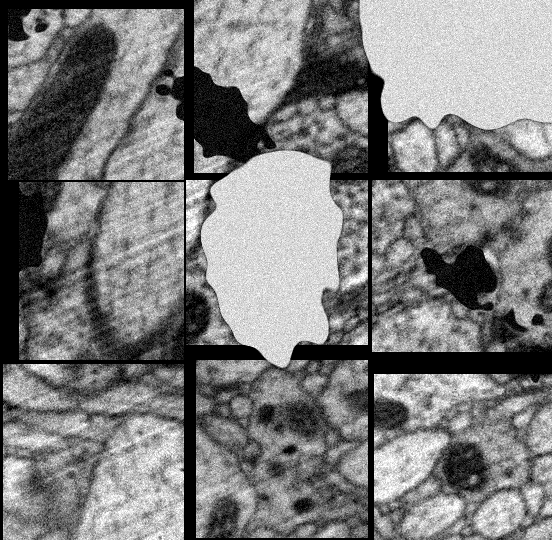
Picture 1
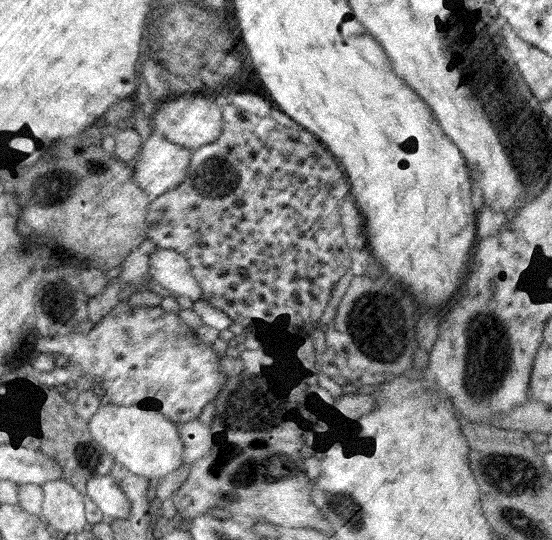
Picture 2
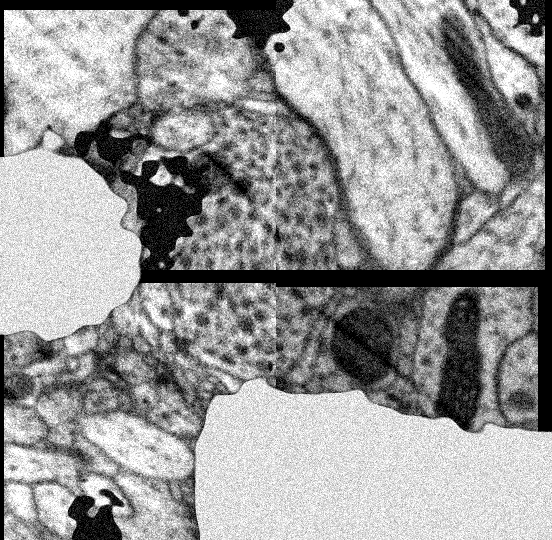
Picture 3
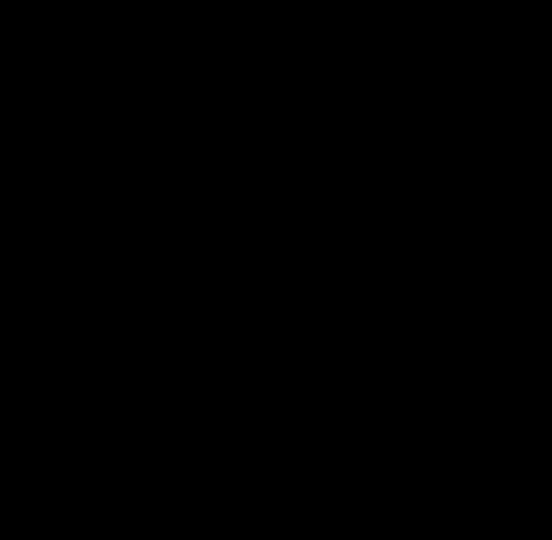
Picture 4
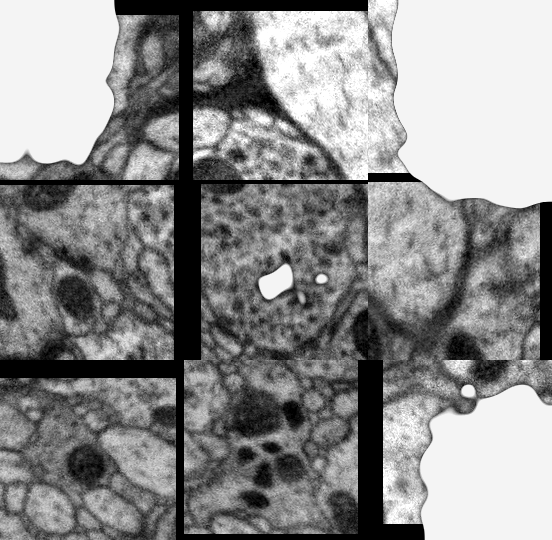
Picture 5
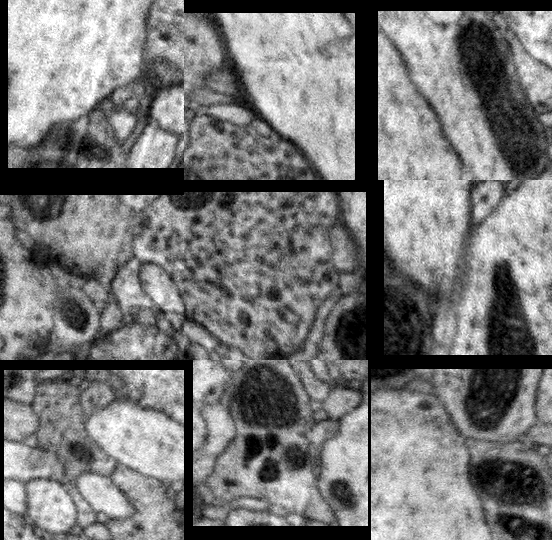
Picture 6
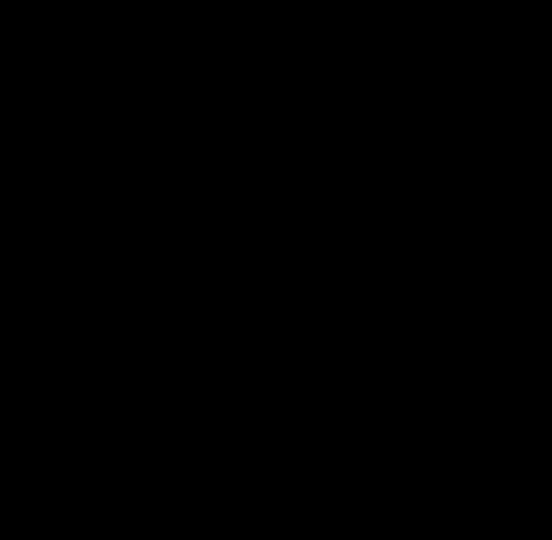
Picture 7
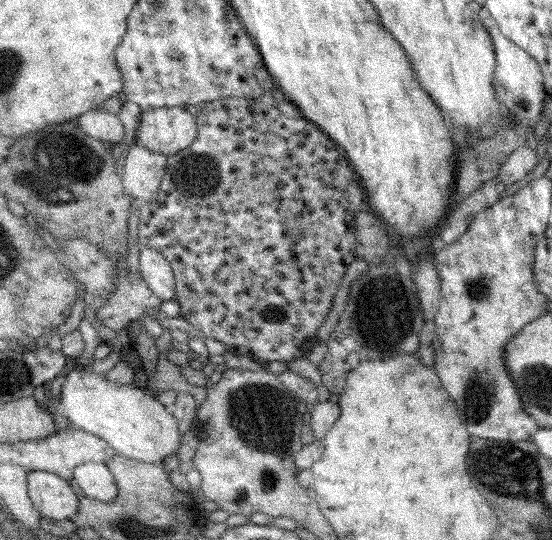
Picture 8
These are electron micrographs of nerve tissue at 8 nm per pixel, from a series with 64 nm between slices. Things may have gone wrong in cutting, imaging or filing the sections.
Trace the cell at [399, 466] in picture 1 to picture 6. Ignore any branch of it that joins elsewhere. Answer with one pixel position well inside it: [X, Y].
[160, 447]

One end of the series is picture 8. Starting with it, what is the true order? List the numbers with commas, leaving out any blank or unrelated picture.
8, 3, 6, 2, 5, 1

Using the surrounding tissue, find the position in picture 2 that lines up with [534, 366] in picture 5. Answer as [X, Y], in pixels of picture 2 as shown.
[530, 370]

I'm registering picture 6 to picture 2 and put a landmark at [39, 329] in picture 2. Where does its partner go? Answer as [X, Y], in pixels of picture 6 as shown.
[56, 332]

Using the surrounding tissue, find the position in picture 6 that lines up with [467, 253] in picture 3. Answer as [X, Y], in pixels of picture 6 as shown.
[484, 233]

